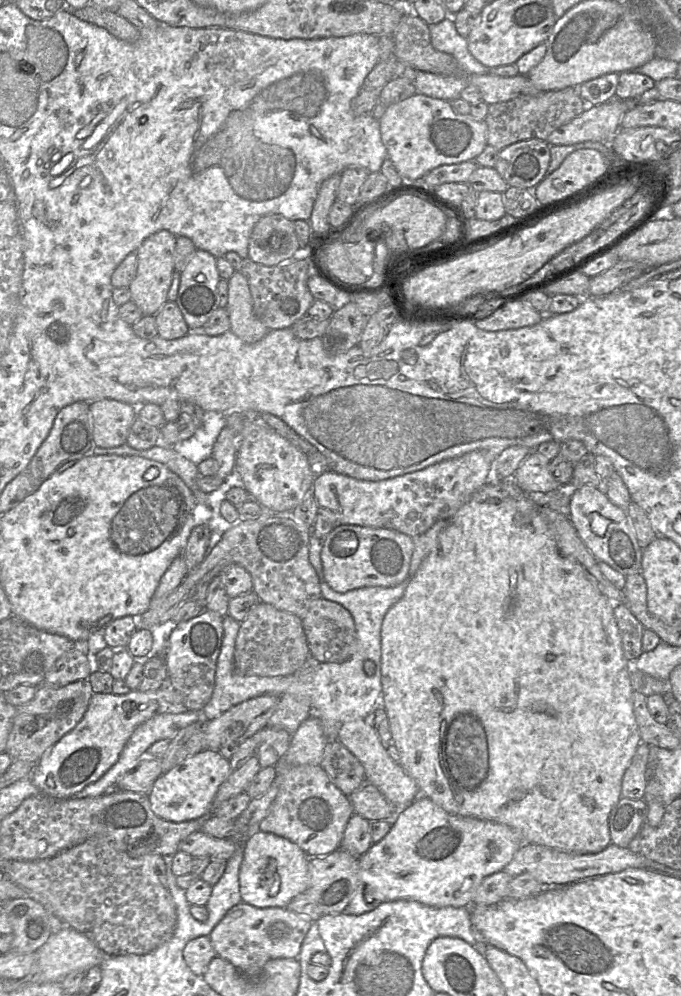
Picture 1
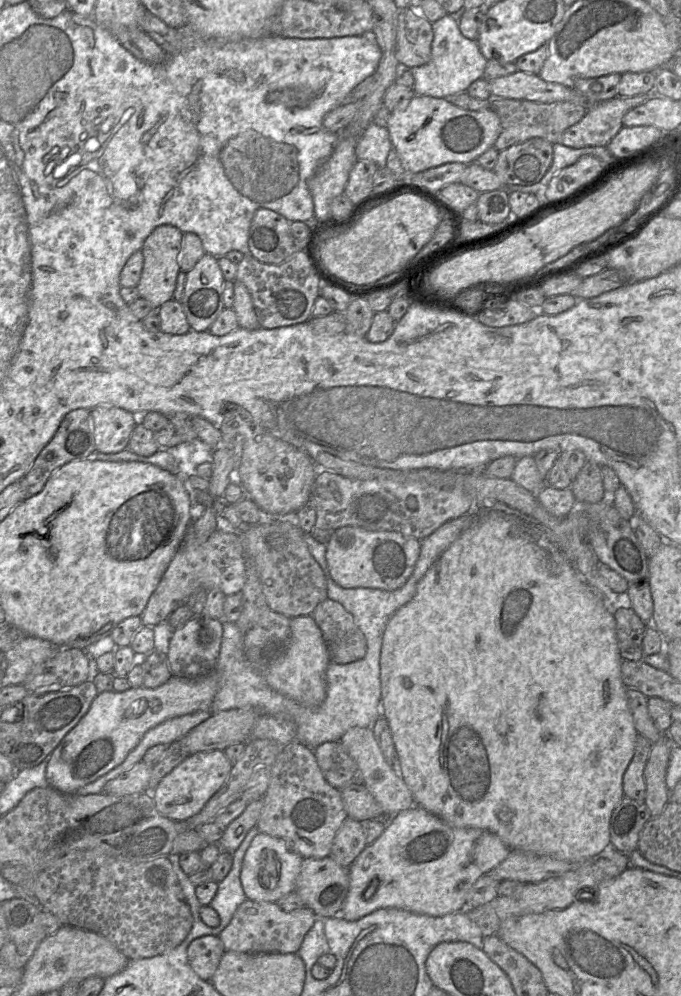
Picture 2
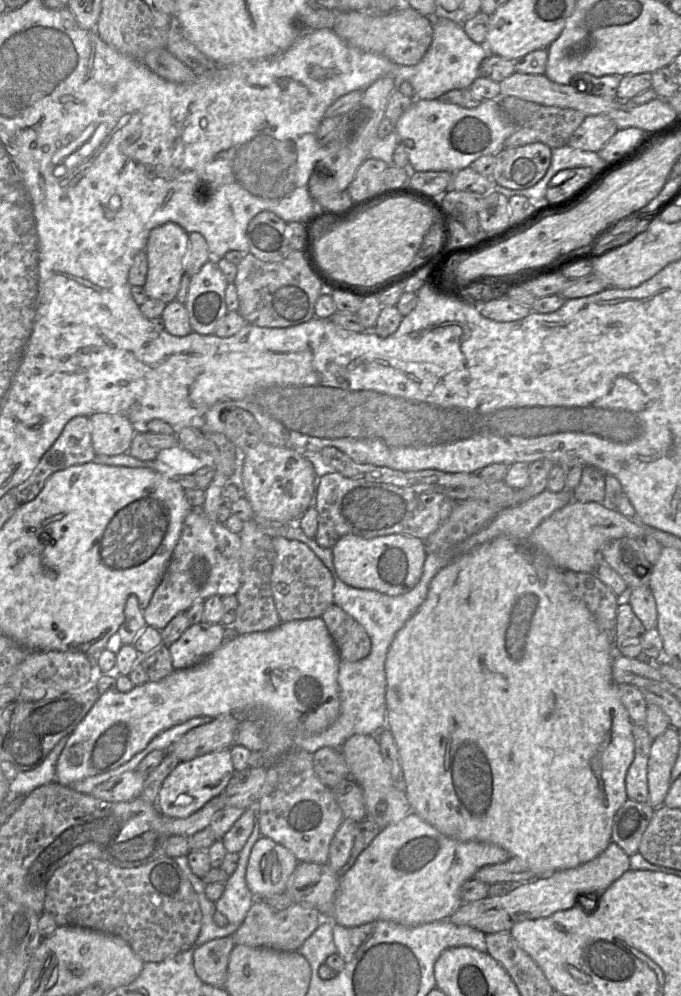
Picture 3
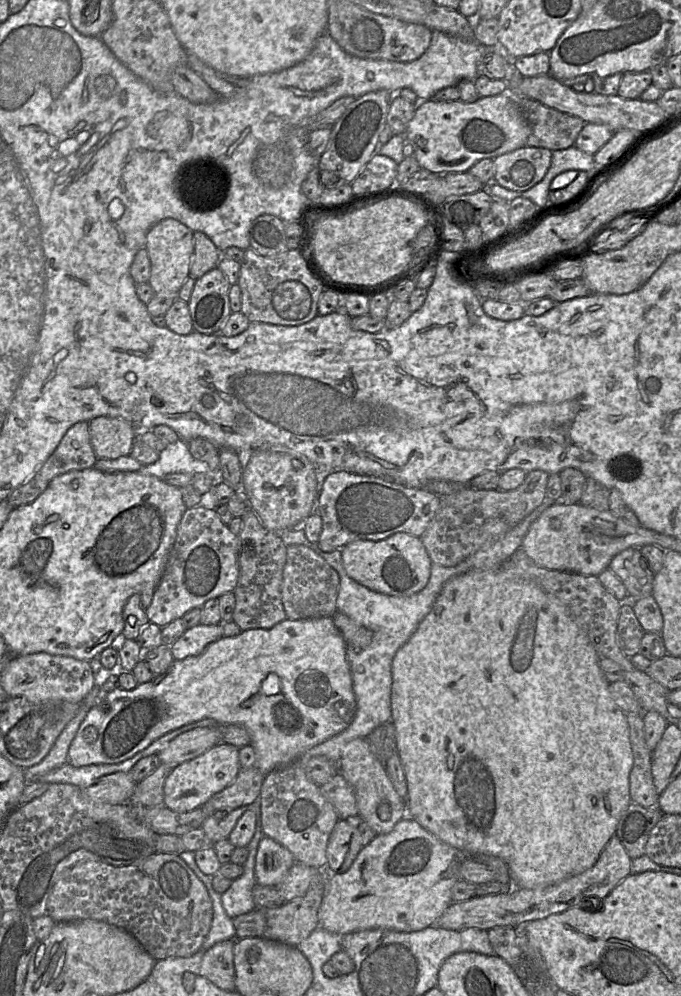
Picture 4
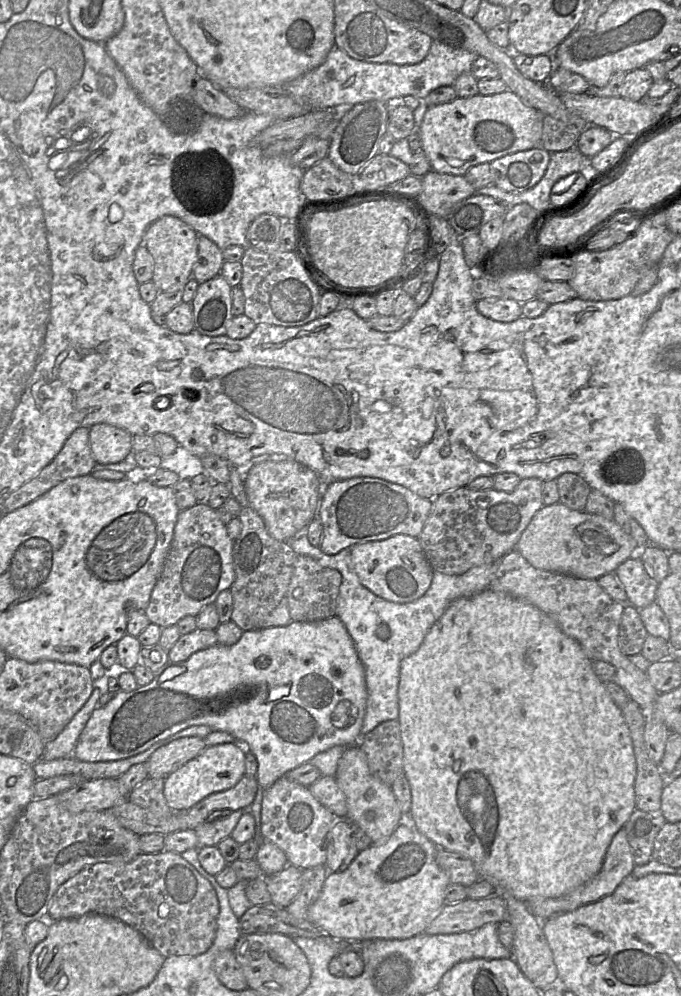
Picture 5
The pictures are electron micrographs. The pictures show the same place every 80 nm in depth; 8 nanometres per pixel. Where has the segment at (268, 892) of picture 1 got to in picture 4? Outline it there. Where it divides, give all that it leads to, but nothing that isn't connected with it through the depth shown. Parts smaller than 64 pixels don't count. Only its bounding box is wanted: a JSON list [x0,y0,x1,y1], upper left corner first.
[255,836,295,887]

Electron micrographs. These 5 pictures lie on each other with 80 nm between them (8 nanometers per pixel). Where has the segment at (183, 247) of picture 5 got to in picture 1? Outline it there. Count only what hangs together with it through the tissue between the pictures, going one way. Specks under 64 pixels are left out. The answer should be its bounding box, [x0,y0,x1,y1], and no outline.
[129,230,176,316]

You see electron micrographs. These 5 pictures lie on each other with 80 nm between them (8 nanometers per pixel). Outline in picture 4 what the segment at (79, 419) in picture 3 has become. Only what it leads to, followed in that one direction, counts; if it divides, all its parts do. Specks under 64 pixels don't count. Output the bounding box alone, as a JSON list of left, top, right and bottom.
[7,421,97,507]

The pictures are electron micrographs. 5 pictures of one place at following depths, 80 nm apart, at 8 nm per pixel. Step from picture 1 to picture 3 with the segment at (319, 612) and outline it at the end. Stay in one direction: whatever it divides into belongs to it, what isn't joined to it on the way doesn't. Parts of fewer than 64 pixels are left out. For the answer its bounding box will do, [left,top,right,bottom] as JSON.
[323,604,371,662]

